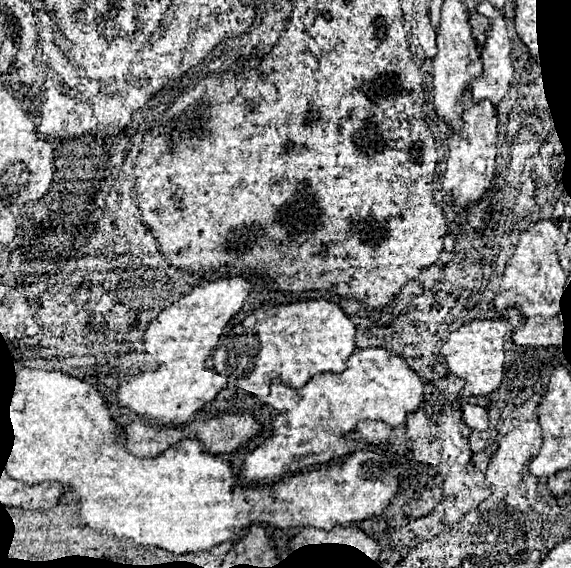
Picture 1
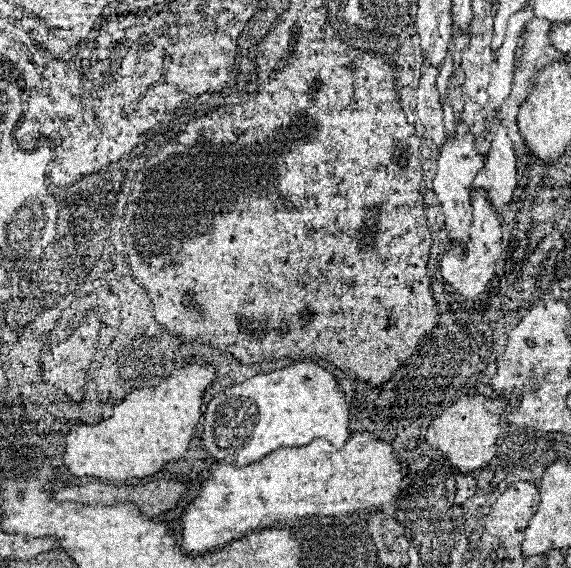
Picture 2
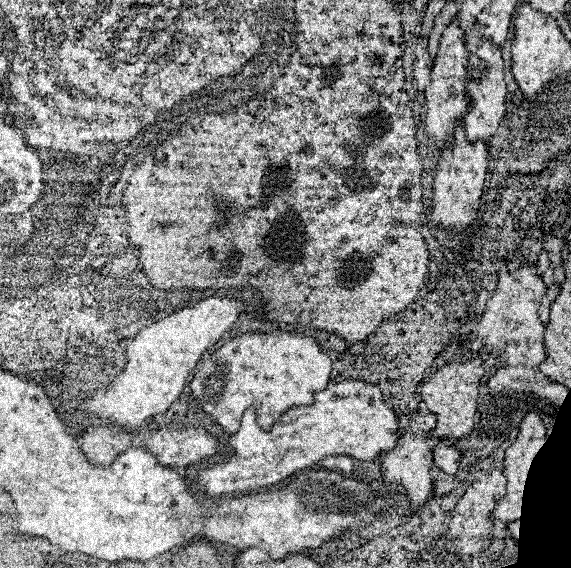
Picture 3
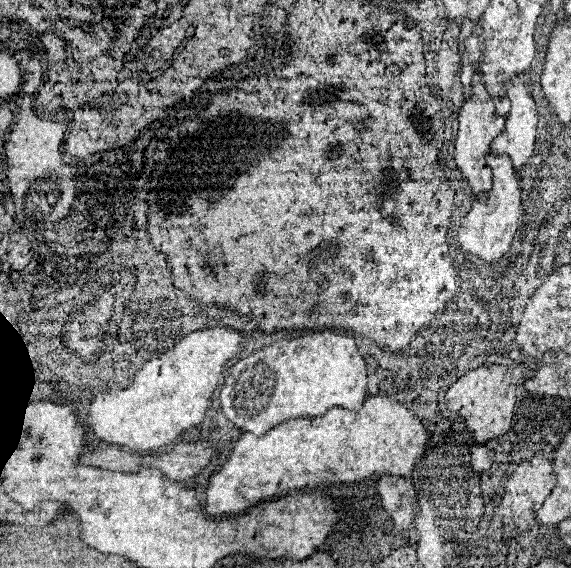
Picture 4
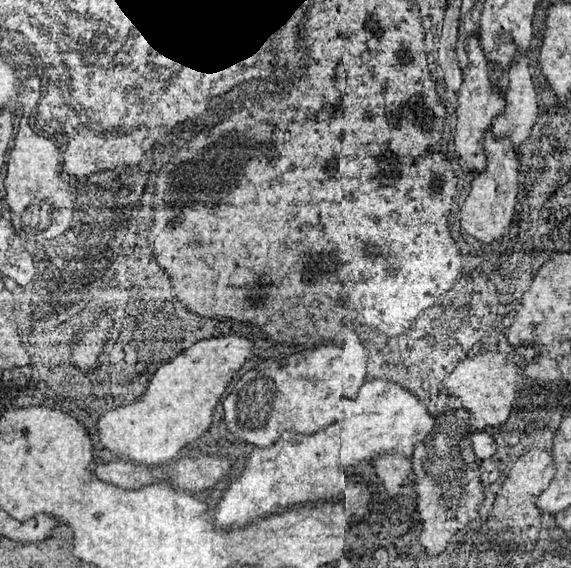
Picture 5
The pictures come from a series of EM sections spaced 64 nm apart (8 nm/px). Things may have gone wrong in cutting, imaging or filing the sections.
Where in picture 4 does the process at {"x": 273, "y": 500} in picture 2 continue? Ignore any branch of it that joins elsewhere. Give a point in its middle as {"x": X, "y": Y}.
{"x": 338, "y": 449}

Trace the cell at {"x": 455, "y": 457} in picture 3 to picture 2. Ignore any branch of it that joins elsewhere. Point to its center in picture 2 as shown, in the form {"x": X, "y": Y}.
{"x": 466, "y": 486}

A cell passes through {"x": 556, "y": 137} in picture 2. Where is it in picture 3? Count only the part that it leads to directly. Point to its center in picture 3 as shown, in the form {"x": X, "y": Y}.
{"x": 539, "y": 49}

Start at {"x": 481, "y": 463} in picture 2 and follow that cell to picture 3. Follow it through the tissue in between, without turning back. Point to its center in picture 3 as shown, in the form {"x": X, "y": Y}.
{"x": 452, "y": 395}

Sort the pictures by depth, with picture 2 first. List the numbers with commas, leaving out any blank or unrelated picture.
2, 4, 5, 1, 3

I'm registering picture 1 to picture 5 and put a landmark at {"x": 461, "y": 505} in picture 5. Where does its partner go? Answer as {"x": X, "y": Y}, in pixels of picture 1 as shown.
{"x": 476, "y": 484}

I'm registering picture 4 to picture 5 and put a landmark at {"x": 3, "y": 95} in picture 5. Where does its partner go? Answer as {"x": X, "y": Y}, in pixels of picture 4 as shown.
{"x": 3, "y": 82}

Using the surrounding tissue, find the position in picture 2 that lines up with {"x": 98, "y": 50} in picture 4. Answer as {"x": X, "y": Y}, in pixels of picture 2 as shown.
{"x": 77, "y": 86}

